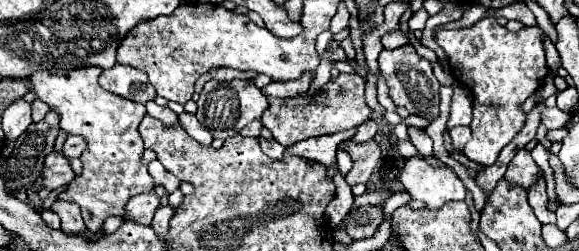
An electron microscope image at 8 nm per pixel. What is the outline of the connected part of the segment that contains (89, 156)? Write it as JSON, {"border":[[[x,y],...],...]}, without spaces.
{"border":[[[82,67],[68,73],[42,71],[28,75],[36,97],[48,103],[60,115],[60,129],[78,133],[88,141],[88,147],[80,157],[84,171],[68,185],[64,193],[60,193],[60,201],[74,201],[80,205],[82,219],[90,233],[100,233],[106,217],[122,217],[124,205],[130,197],[154,189],[148,167],[140,163],[144,145],[138,125],[146,115],[146,107],[104,91],[98,85],[100,73],[100,67]]]}

